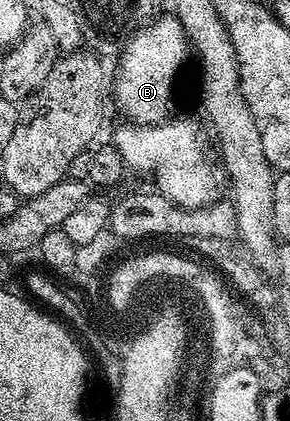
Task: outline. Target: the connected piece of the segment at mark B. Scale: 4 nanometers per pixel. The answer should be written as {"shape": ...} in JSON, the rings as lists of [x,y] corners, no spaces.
{"shape":[[[176,17],[161,18],[154,18],[128,40],[116,60],[117,80],[112,80],[111,97],[113,93],[118,109],[133,125],[156,125],[170,118],[177,74],[191,59],[190,41],[183,25]]]}

